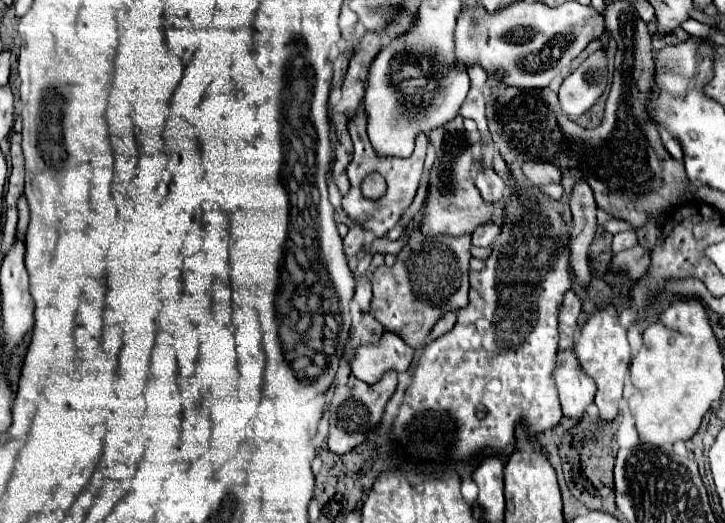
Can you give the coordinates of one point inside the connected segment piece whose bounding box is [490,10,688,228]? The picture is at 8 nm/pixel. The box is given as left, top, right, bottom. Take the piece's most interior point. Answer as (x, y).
(632, 176)

